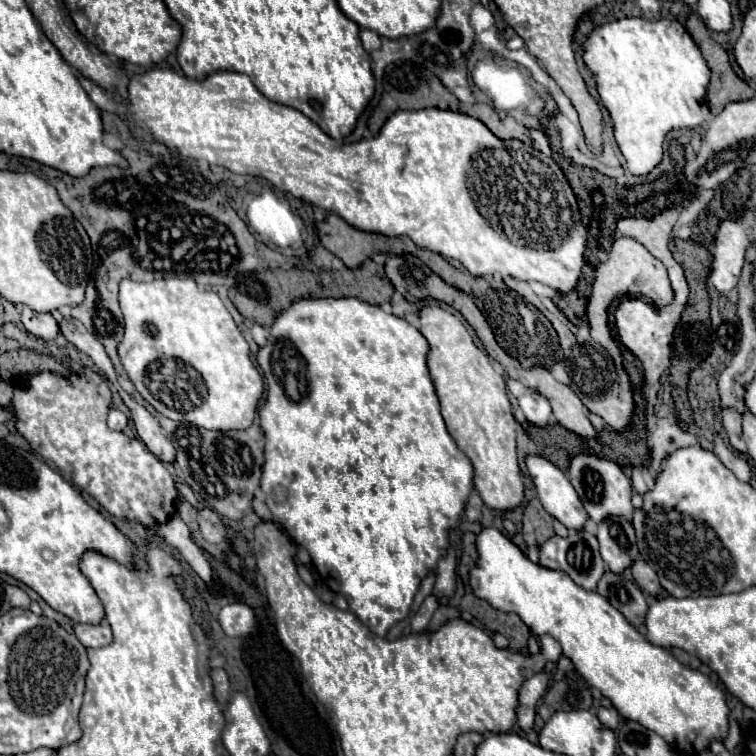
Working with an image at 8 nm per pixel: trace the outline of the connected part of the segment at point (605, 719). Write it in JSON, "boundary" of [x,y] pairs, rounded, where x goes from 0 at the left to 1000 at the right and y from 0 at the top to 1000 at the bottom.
{"boundary":[[[794,935],[791,938],[791,951],[796,954],[799,962],[804,962],[807,967],[815,967],[817,954],[820,954],[820,946],[817,946],[815,938],[799,938],[799,935]]]}

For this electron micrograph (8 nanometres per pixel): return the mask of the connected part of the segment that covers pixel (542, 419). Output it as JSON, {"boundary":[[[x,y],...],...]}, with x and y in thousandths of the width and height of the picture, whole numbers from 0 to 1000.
{"boundary":[[[696,515],[696,520],[685,528],[685,536],[693,552],[712,565],[722,565],[730,557],[730,541],[725,528],[706,515]]]}

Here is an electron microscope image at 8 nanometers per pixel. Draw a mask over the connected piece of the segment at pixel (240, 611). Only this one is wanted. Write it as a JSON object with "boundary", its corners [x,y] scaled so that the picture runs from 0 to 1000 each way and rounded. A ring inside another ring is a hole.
{"boundary":[[[304,798],[304,800],[294,803],[288,821],[291,821],[296,837],[304,840],[304,843],[331,840],[339,829],[336,808],[323,798]]]}

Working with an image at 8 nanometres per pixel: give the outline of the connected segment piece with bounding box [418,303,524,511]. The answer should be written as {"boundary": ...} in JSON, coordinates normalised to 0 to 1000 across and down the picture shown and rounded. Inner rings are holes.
{"boundary":[[[579,401],[571,403],[558,403],[553,414],[556,425],[556,440],[563,446],[569,464],[566,464],[566,491],[577,512],[577,522],[582,528],[582,541],[587,560],[593,565],[593,573],[603,583],[603,589],[619,602],[627,618],[627,644],[632,647],[638,663],[648,673],[675,673],[688,668],[693,657],[693,639],[688,634],[688,618],[685,618],[685,604],[683,604],[683,557],[675,544],[675,530],[669,525],[669,509],[664,496],[651,485],[648,472],[630,459],[624,451],[619,435],[611,430],[611,425],[587,409]]]}

